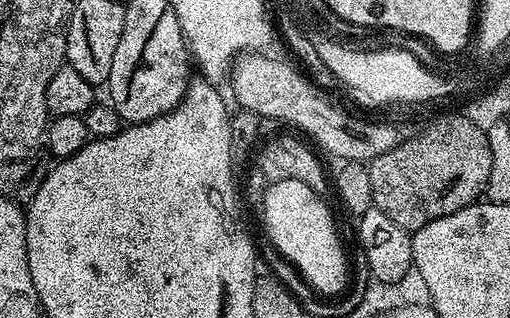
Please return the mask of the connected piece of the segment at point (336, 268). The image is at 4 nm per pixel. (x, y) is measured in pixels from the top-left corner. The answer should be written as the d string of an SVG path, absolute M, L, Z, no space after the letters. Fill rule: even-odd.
M276 182L267 187L262 196L262 220L266 223L269 243L297 269L297 275L306 279L318 292L333 298L346 285L347 249L342 249L338 228L328 205L319 193L313 192L304 182Z

